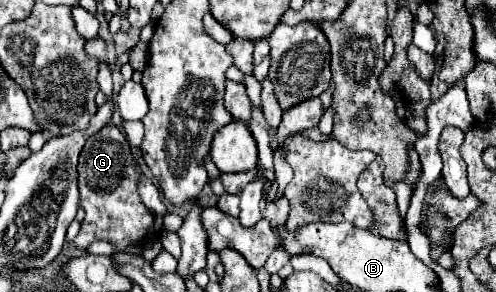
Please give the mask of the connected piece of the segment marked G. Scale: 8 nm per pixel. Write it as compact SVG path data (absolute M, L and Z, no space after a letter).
M105 126L85 142L77 172L81 192L79 204L85 210L81 230L73 240L77 248L87 248L95 240L107 240L123 252L129 244L143 244L157 236L153 232L153 214L139 200L137 168L133 166L129 146L125 146L125 136L117 126Z

